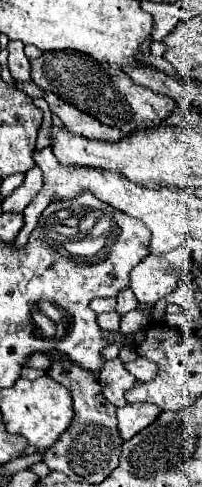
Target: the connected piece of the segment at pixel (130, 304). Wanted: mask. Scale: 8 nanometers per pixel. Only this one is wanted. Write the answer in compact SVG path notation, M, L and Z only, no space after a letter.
M124 289L120 295L118 295L118 307L116 307L116 313L118 315L126 315L128 311L136 309L138 307L138 301L134 297L134 293L130 289Z

